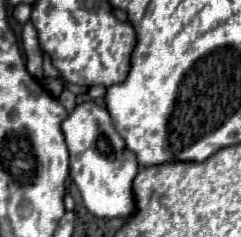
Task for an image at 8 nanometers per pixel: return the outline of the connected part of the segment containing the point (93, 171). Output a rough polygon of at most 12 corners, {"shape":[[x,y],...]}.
{"shape":[[94,101],[62,123],[94,217],[130,219],[136,155]]}

